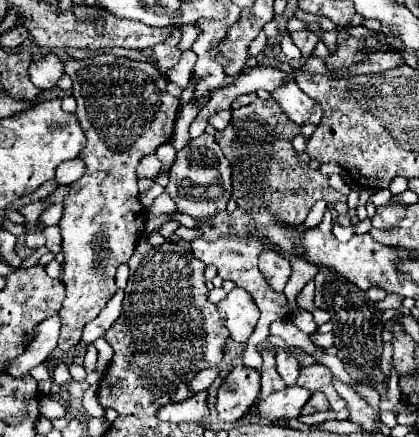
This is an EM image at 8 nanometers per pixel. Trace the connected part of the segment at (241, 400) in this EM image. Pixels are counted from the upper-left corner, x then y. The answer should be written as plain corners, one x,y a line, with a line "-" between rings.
245,365
233,367
217,391
219,421
239,421
259,397
259,389
259,373
255,369

